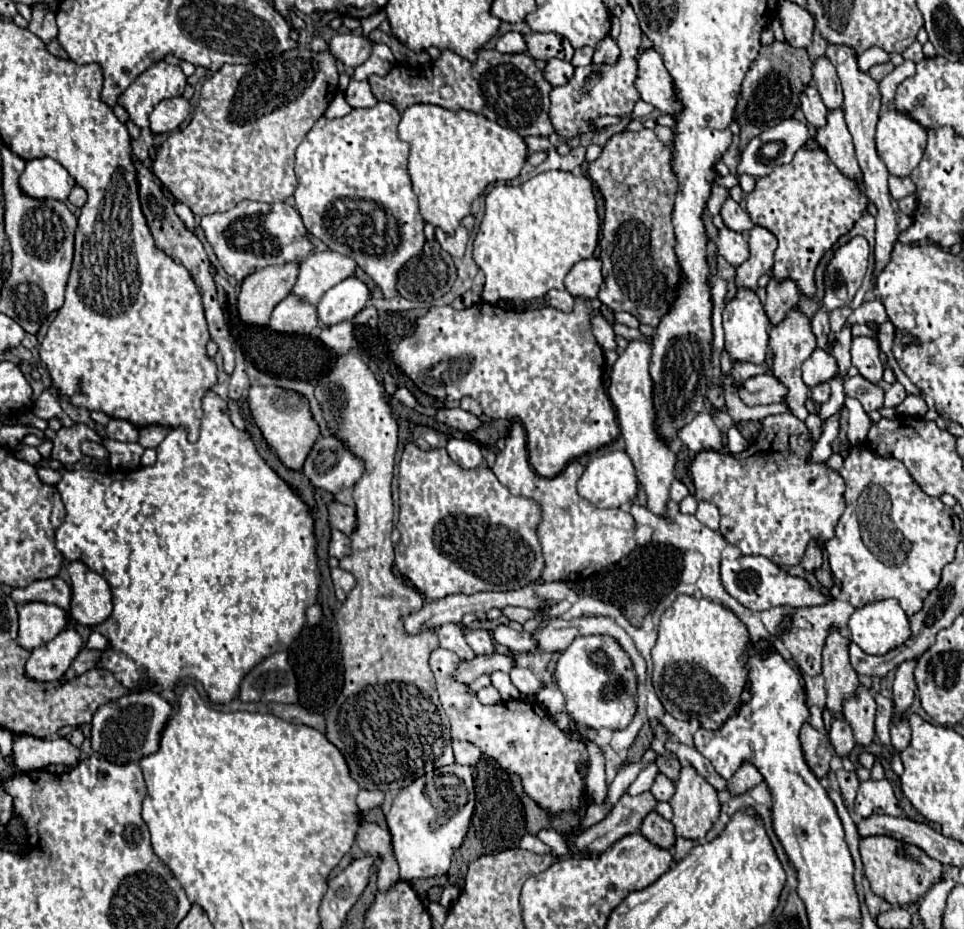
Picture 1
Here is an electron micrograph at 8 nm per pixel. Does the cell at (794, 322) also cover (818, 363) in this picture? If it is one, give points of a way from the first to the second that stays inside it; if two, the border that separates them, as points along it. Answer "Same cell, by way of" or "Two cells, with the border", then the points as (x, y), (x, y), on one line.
Two cells, with the border (810, 388), (803, 382), (802, 365), (804, 365), (805, 360), (808, 360), (811, 357), (811, 354), (818, 347)

